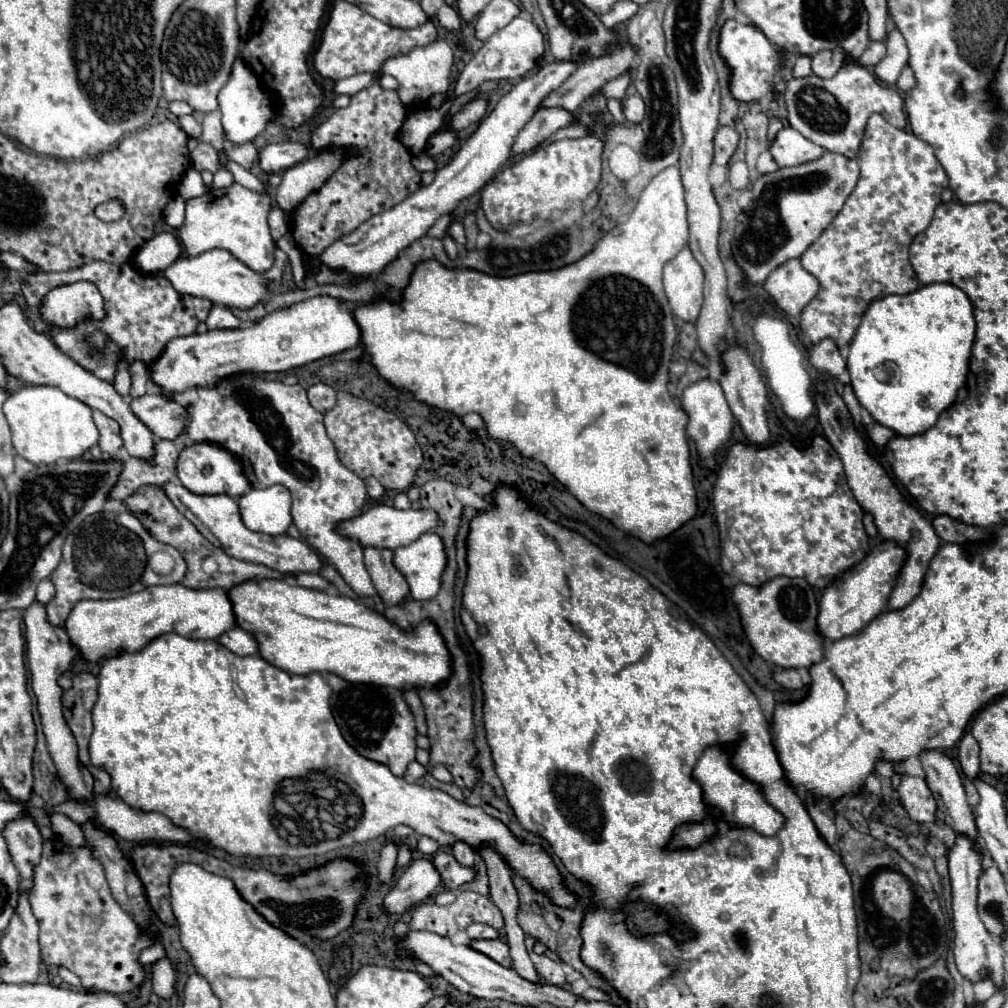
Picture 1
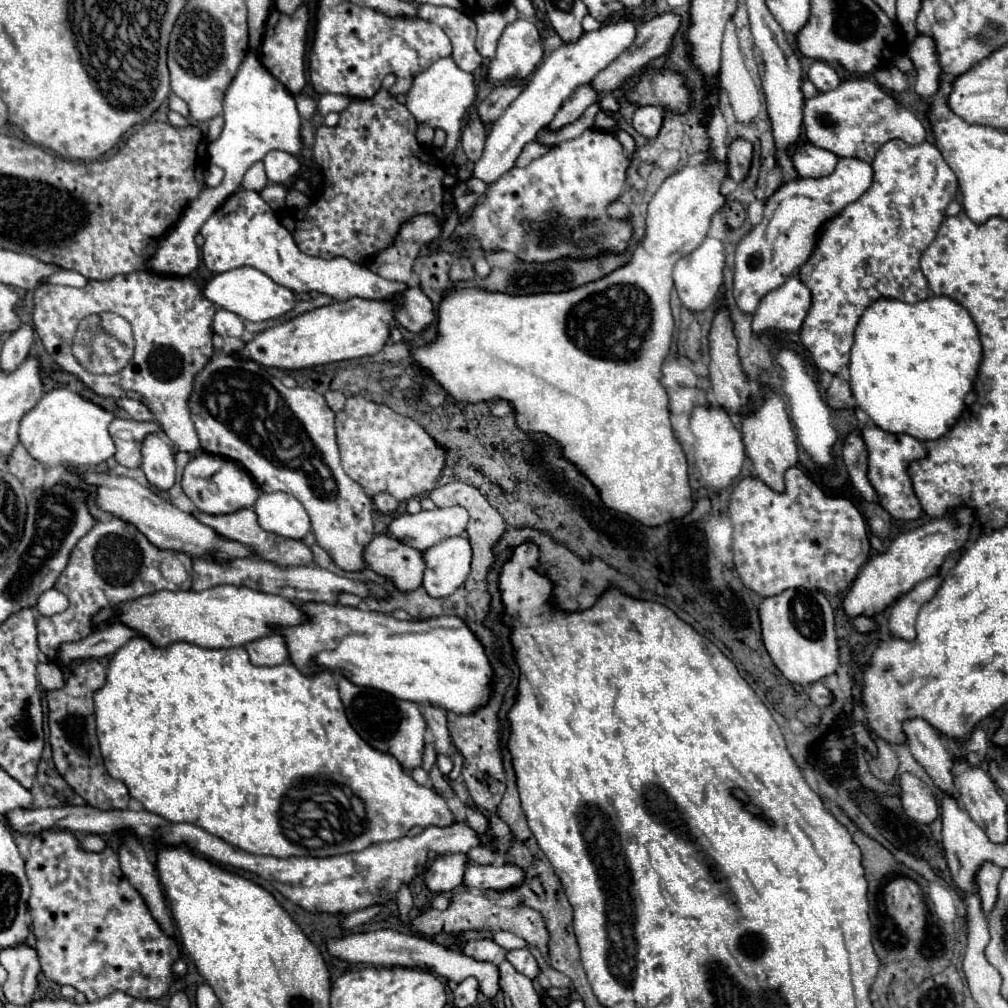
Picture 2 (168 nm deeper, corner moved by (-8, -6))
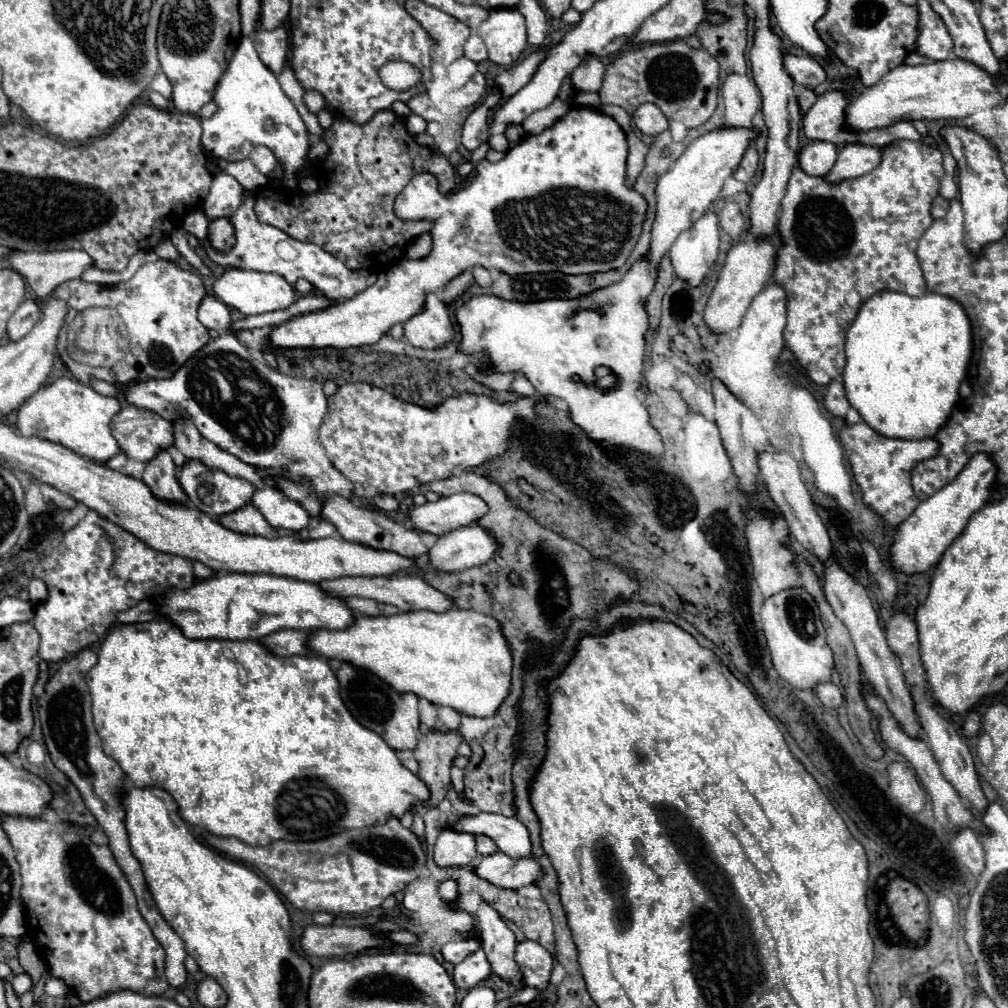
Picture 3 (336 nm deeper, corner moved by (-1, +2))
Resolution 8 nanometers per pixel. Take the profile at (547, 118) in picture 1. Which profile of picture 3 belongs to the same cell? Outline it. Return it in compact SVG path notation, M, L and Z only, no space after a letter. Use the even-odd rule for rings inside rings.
M588 55L574 71L572 71L572 85L576 91L598 91L602 85L604 63L596 55Z

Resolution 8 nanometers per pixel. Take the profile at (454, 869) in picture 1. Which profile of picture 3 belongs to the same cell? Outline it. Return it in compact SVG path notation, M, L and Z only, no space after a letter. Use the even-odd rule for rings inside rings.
M500 851L484 857L476 867L476 873L482 879L488 879L490 883L506 889L520 889L532 885L544 875L542 867L534 857L512 859Z

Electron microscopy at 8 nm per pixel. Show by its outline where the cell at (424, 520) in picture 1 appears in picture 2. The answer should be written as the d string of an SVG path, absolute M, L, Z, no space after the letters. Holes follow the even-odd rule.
M447 507L419 511L417 515L403 513L389 523L389 533L413 549L425 551L435 543L463 535L467 527L467 511L463 507Z

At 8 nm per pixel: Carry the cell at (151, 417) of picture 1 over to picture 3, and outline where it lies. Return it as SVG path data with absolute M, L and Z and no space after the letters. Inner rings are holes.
M92 377L92 379L90 379L90 387L92 387L94 391L102 393L102 395L116 395L116 397L124 403L124 395L120 395L120 391L116 391L116 385L112 385L112 383L106 383L106 381L102 381L102 379Z

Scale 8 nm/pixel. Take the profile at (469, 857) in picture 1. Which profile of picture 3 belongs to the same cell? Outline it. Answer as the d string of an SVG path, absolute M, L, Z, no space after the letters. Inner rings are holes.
M478 835L476 837L476 851L482 853L482 855L492 855L492 853L498 851L498 847L488 835Z

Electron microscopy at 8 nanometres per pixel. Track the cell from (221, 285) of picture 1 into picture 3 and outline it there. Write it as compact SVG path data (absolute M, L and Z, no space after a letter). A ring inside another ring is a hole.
M226 269L226 273L216 279L214 283L214 295L222 299L228 307L238 309L242 315L262 315L268 311L286 309L296 301L294 287L276 273L260 273L260 271L246 271L246 269Z

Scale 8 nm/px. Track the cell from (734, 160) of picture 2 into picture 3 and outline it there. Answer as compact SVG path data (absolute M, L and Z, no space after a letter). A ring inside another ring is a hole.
M750 145L748 151L744 153L744 159L742 159L740 167L734 171L734 177L742 183L748 183L754 177L756 169L758 169L758 153L756 153L754 145Z

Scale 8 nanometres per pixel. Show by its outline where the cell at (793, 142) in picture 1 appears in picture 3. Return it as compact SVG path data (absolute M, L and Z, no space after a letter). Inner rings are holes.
M812 141L800 153L800 167L804 173L814 177L826 177L834 167L838 155L838 147L828 141Z

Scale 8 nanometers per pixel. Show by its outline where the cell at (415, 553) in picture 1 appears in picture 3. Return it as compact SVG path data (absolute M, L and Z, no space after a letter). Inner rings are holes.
M474 523L438 537L436 545L430 549L430 563L446 573L464 571L488 563L498 551L500 543L496 537Z

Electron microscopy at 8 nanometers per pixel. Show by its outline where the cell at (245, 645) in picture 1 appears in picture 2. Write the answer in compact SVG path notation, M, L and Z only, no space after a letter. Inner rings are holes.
M271 633L267 637L251 641L243 647L249 653L249 661L253 665L281 665L289 659L287 649L285 649L285 641L277 633Z

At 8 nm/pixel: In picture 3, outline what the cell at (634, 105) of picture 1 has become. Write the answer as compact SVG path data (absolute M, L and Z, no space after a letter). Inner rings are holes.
M644 103L640 105L634 115L632 115L636 127L644 133L644 135L650 135L650 137L656 137L660 135L662 131L668 129L668 119L664 117L664 113L654 105L654 103Z

